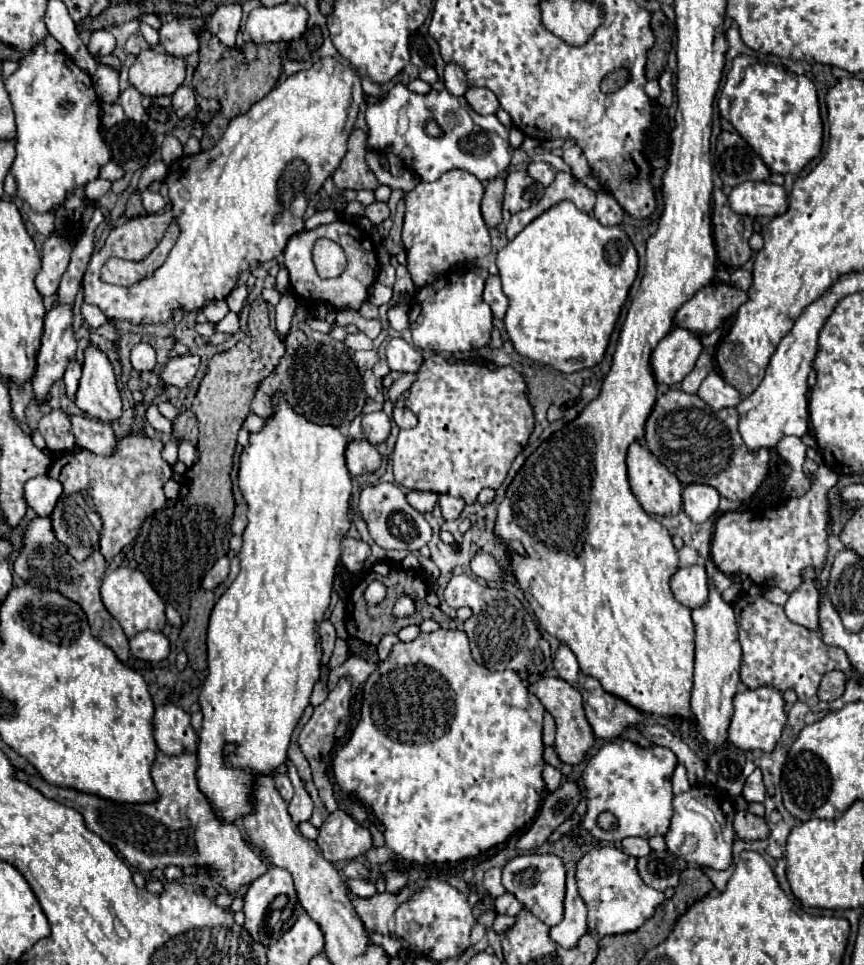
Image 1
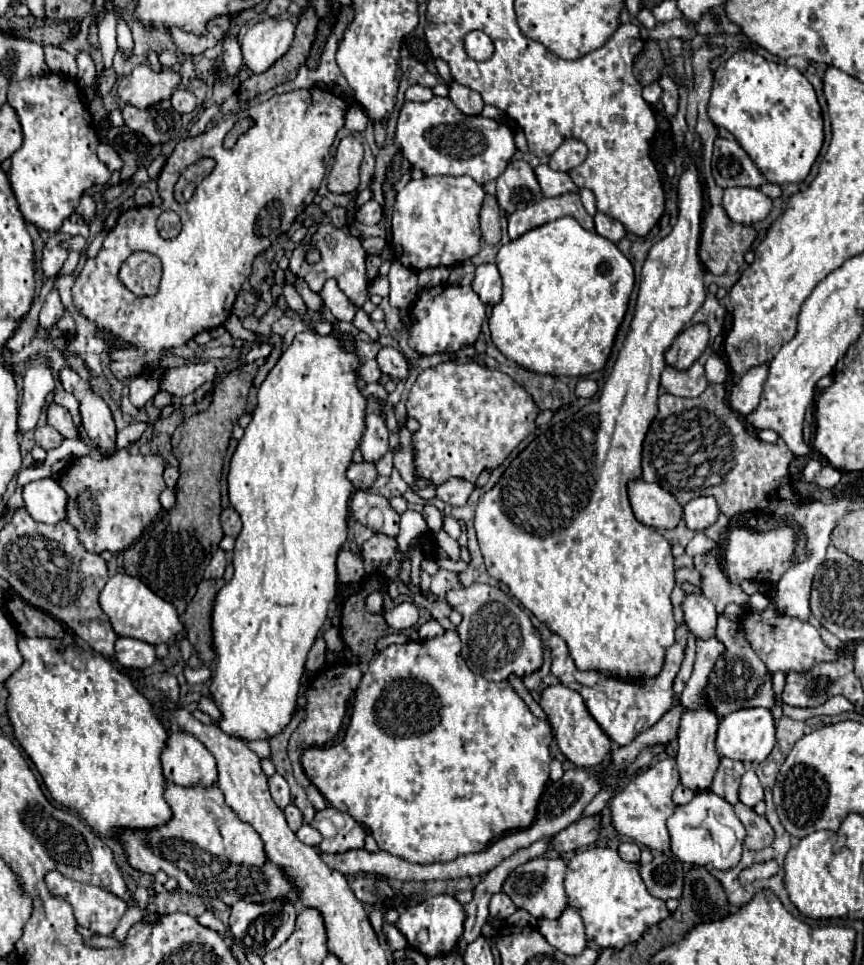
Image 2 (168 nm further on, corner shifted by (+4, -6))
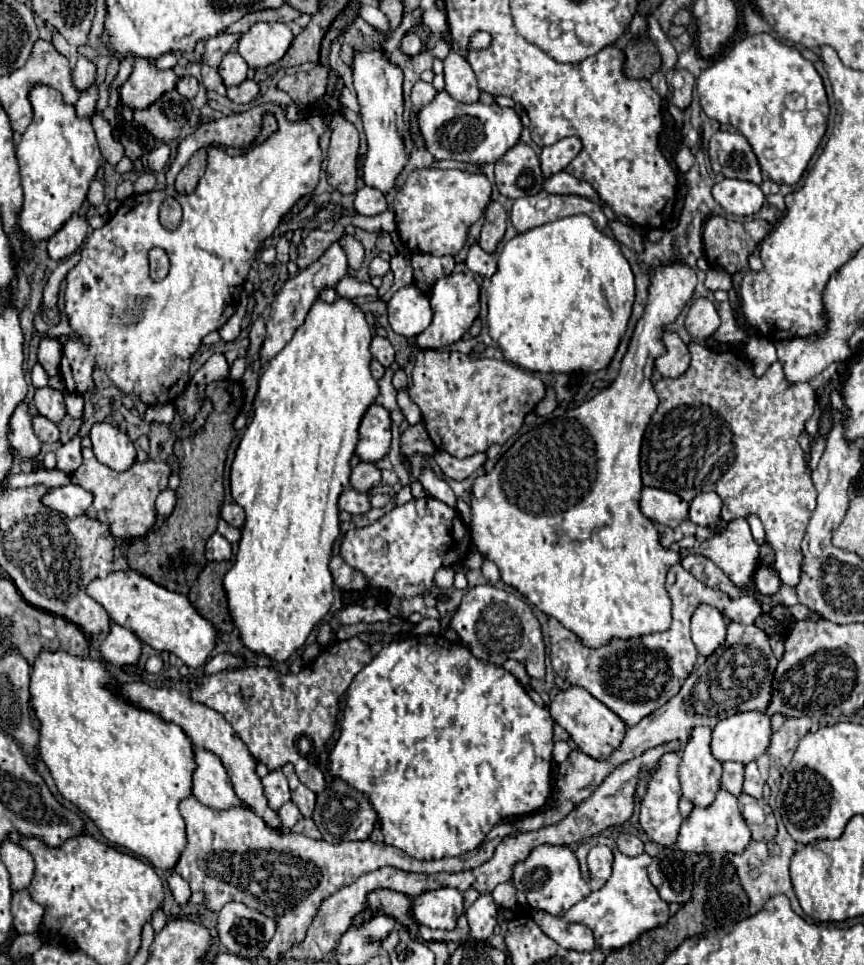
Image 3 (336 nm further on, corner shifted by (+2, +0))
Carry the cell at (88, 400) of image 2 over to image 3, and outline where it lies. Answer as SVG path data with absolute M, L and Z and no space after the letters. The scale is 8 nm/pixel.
M97 422L91 428L91 442L97 460L113 470L127 470L137 458L135 446L127 434L107 422Z

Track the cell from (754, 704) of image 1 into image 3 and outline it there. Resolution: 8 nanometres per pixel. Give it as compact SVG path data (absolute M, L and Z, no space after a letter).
M739 712L713 728L711 754L719 762L749 764L769 746L771 722L765 712Z

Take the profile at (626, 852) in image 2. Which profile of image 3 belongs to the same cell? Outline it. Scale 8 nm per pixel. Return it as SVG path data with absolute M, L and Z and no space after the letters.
M619 834L617 846L625 856L639 856L643 854L643 842L633 834Z

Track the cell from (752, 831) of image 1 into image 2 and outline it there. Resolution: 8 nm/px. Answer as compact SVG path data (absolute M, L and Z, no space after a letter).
M741 802L735 804L735 814L747 830L747 836L745 836L747 850L763 850L773 842L773 828L763 816L757 816L751 808L743 806Z

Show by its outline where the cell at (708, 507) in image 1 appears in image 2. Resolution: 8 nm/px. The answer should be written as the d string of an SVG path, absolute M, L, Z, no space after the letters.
M699 496L683 506L683 518L687 522L687 528L693 532L701 532L715 524L717 516L719 508L713 496Z

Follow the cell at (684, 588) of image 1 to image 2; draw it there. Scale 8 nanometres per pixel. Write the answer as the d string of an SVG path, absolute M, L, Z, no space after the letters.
M685 594L685 600L681 604L685 622L689 630L697 638L709 638L715 634L717 626L717 610L715 604L703 596L703 594Z

